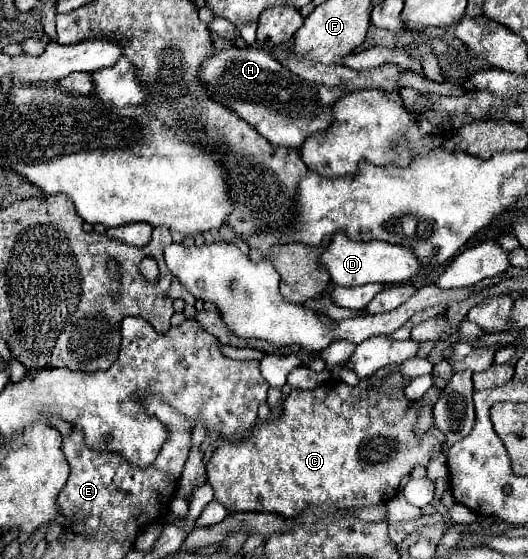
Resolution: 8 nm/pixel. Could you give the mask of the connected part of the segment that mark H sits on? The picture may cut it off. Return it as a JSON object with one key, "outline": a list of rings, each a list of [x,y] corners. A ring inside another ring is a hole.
{"outline":[[[230,48],[230,50],[220,50],[214,52],[206,62],[200,64],[198,78],[204,84],[208,96],[214,102],[220,102],[228,110],[236,112],[238,118],[248,122],[252,128],[256,128],[272,146],[284,146],[284,148],[294,148],[300,150],[312,134],[324,134],[330,130],[334,122],[332,106],[346,94],[344,88],[330,88],[330,86],[318,86],[312,82],[304,82],[298,76],[290,74],[280,62],[276,62],[268,52],[258,50],[258,48]]]}

